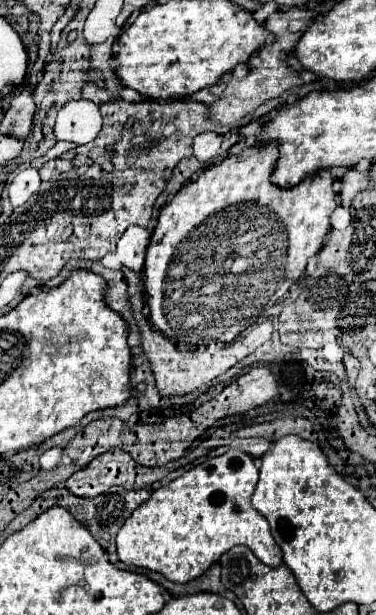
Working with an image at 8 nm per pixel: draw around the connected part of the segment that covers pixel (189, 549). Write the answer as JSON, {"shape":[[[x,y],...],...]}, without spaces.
{"shape":[[[228,449],[222,457],[214,457],[204,461],[202,465],[192,467],[182,477],[174,479],[168,487],[162,487],[152,493],[152,497],[126,519],[116,535],[116,549],[118,557],[126,565],[144,567],[156,573],[162,573],[172,583],[188,583],[214,565],[222,553],[230,551],[234,545],[246,545],[264,565],[278,567],[286,565],[283,562],[283,553],[274,541],[268,521],[252,507],[250,497],[258,481],[258,469],[254,459],[240,449]]]}

